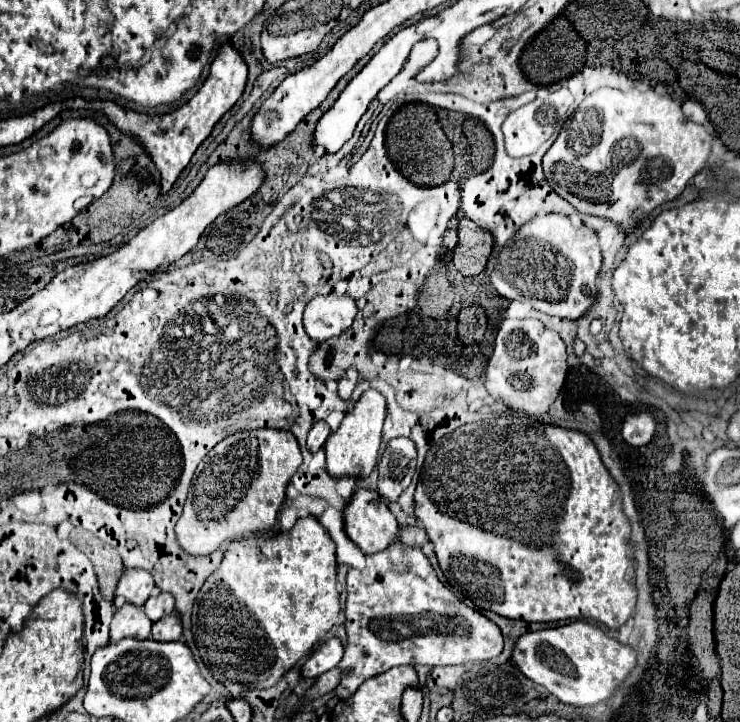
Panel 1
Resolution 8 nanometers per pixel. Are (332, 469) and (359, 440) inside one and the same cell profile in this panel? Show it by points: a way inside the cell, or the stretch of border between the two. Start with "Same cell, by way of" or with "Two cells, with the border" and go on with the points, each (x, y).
Same cell, by way of (336, 467)

